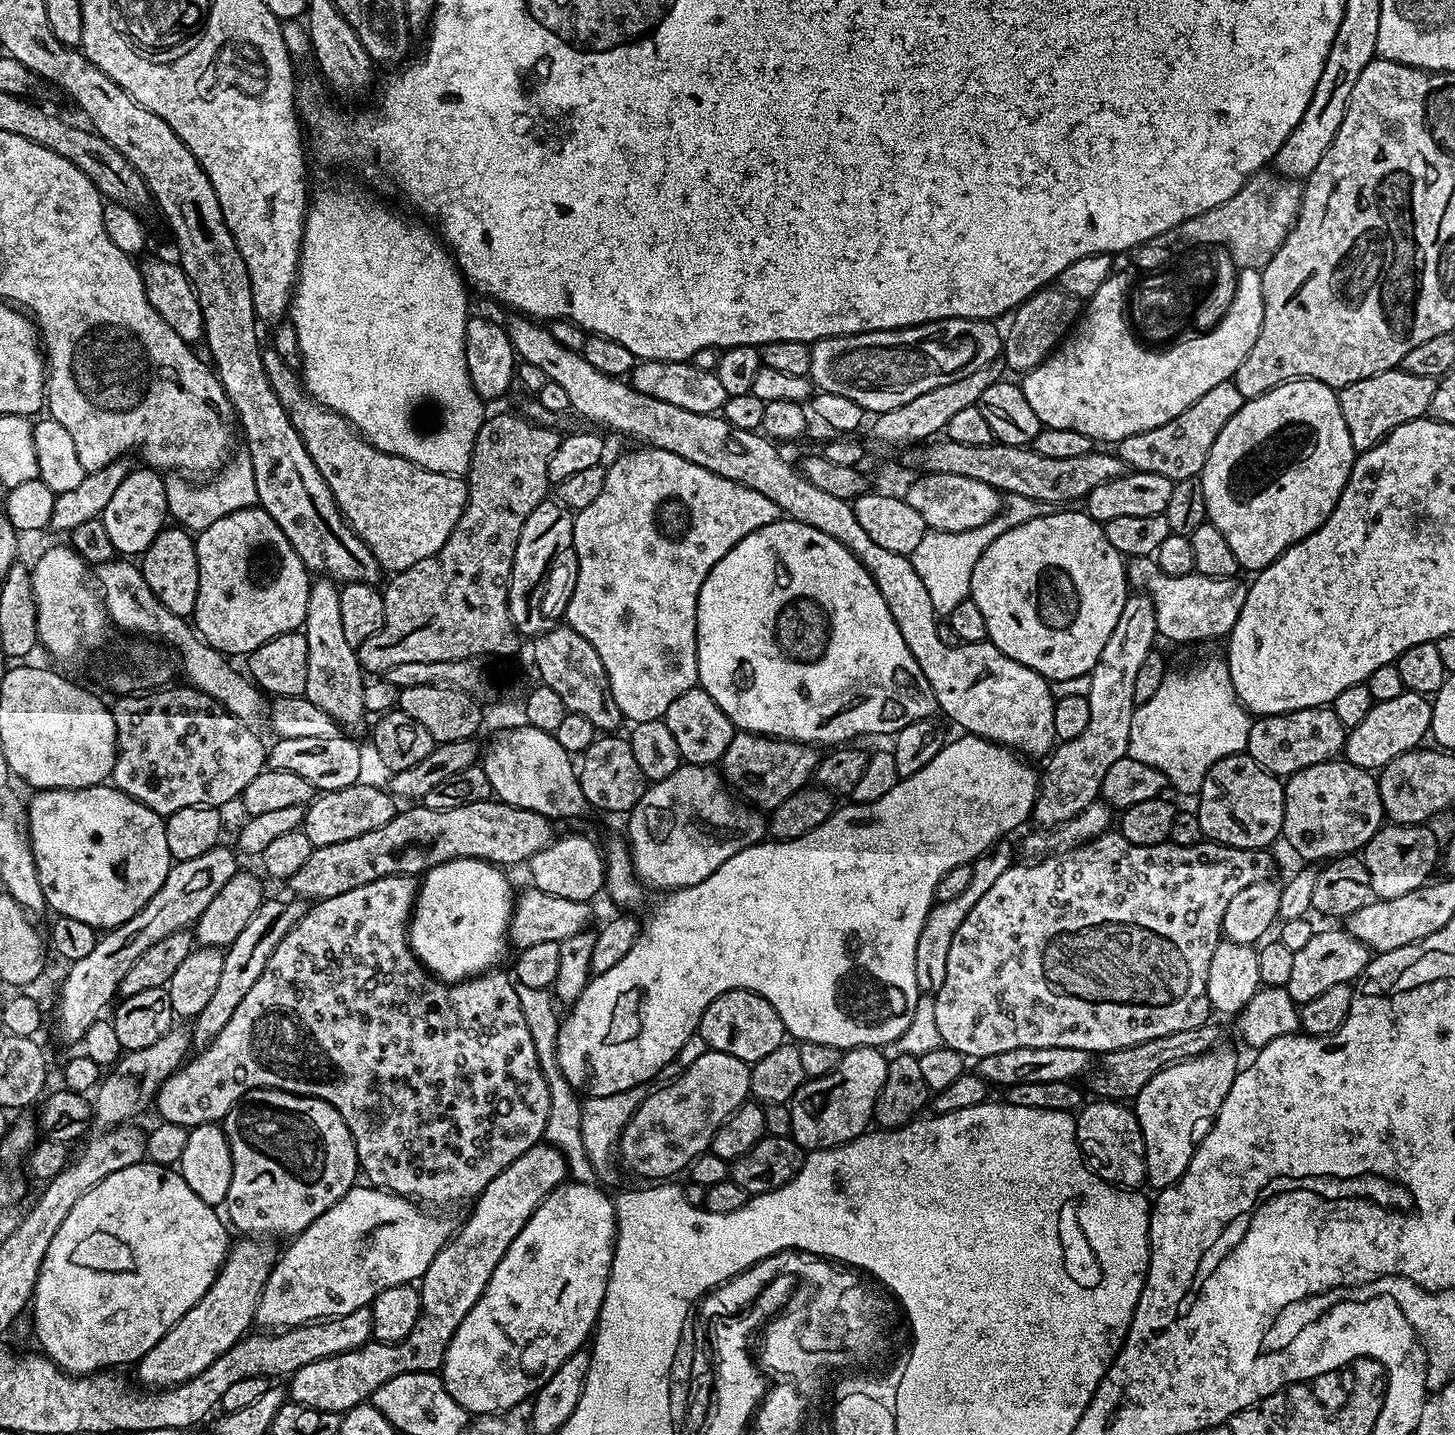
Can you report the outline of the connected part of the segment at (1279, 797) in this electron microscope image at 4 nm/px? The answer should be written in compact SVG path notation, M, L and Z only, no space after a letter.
M1244 752L1222 758L1210 766L1206 778L1202 782L1198 793L1200 805L1194 808L1198 822L1202 822L1202 830L1209 841L1225 844L1231 848L1267 849L1284 830L1284 784L1281 777L1272 775L1254 758Z

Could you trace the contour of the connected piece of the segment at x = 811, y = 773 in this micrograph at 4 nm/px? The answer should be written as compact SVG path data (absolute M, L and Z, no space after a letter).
M737 731L726 746L722 761L722 775L739 799L757 810L777 808L790 794L805 787L815 777L821 753L813 745L793 740L775 740L773 736L759 736L753 732Z

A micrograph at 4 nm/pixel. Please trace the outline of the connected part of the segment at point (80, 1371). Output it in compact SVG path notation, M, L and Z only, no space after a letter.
M141 1162L141 1163L139 1163L139 1164L135 1164L135 1165L134 1165L134 1166L126 1166L126 1170L114 1170L114 1174L110 1174L110 1178L102 1178L102 1182L98 1182L98 1186L94 1186L94 1190L86 1190L86 1194L82 1194L82 1198L78 1198L78 1202L77 1202L77 1203L76 1203L76 1205L74 1205L74 1206L73 1206L73 1208L72 1208L72 1209L71 1209L71 1210L70 1210L70 1214L66 1214L66 1218L65 1218L65 1219L64 1219L64 1220L63 1220L63 1222L62 1222L62 1226L58 1226L58 1234L54 1234L54 1238L50 1238L50 1246L46 1246L46 1258L42 1258L42 1266L41 1266L41 1267L40 1267L40 1273L39 1273L39 1274L38 1274L38 1282L37 1282L37 1283L36 1283L36 1289L35 1289L35 1290L33 1290L33 1291L32 1291L32 1299L31 1299L31 1301L30 1301L30 1313L31 1313L31 1312L32 1312L32 1328L33 1328L33 1330L34 1330L34 1331L36 1331L36 1338L37 1338L37 1340L38 1340L38 1341L39 1341L39 1342L40 1342L40 1348L39 1348L39 1351L40 1351L40 1352L41 1352L41 1353L43 1353L43 1355L45 1355L45 1356L47 1356L47 1357L48 1357L48 1359L50 1359L50 1360L52 1360L52 1361L53 1361L53 1362L54 1362L54 1363L56 1363L56 1365L58 1365L58 1367L59 1367L59 1368L60 1368L60 1369L62 1369L62 1370L63 1370L63 1372L66 1372L66 1373L69 1373L69 1374L71 1374L71 1375L74 1375L74 1376L87 1376L87 1375L88 1375L88 1373L90 1373L90 1372L99 1372L99 1371L101 1371L101 1370L112 1370L112 1369L115 1369L115 1368L116 1368L116 1367L117 1367L117 1366L116 1366L116 1365L115 1365L115 1364L129 1364L129 1366L132 1366L132 1365L135 1365L135 1364L136 1364L136 1363L137 1363L137 1362L139 1362L139 1361L140 1361L140 1359L141 1359L141 1358L142 1358L142 1357L144 1357L144 1356L145 1356L145 1354L147 1354L147 1353L148 1353L148 1351L150 1351L150 1350L151 1350L151 1349L152 1349L152 1347L153 1347L153 1346L155 1346L155 1344L156 1344L156 1343L158 1343L158 1341L159 1341L159 1340L160 1340L160 1339L162 1339L162 1338L163 1338L163 1337L164 1337L164 1336L165 1336L165 1335L166 1335L166 1334L167 1334L167 1333L168 1333L168 1332L169 1332L169 1330L170 1330L170 1329L171 1329L171 1328L173 1328L173 1326L174 1326L174 1325L175 1325L175 1324L176 1324L176 1323L177 1323L177 1322L178 1322L178 1318L182 1318L182 1314L186 1314L186 1310L190 1310L190 1306L194 1306L194 1305L195 1305L195 1304L196 1304L196 1303L198 1303L198 1302L199 1302L199 1300L200 1300L200 1299L201 1299L201 1298L202 1298L202 1294L206 1294L206 1293L207 1293L207 1292L208 1292L208 1291L209 1291L209 1290L210 1290L210 1286L211 1286L211 1285L212 1285L212 1283L213 1283L213 1282L214 1282L214 1280L215 1280L215 1278L216 1278L216 1276L217 1276L217 1274L219 1274L219 1273L220 1273L220 1267L221 1267L221 1266L223 1266L223 1265L224 1265L224 1259L226 1259L226 1257L227 1257L227 1256L228 1256L228 1249L229 1249L229 1247L230 1247L230 1239L229 1239L229 1240L228 1240L228 1232L229 1232L229 1229L228 1229L228 1228L227 1228L227 1227L226 1227L226 1224L225 1224L225 1221L224 1221L224 1220L223 1220L223 1219L222 1219L222 1216L221 1216L221 1220L222 1220L222 1221L220 1221L220 1216L219 1216L219 1214L218 1214L218 1213L216 1213L216 1212L219 1212L219 1211L217 1211L217 1209L216 1209L216 1208L215 1208L215 1207L213 1207L213 1205L210 1205L210 1204L207 1204L207 1203L206 1203L206 1202L202 1202L202 1198L198 1198L198 1194L194 1194L194 1190L190 1190L190 1186L186 1186L186 1182L185 1182L185 1181L184 1181L184 1180L183 1180L183 1179L182 1179L182 1177L180 1177L180 1173L179 1173L179 1171L177 1171L177 1169L176 1169L176 1168L175 1168L175 1167L172 1167L172 1166L165 1166L165 1165L162 1165L162 1164L153 1164L153 1163L151 1163L151 1162Z

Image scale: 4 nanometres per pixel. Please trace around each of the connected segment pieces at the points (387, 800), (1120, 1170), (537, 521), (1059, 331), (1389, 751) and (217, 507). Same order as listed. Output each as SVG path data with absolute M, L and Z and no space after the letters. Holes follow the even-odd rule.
M357 782L342 790L317 795L307 805L302 831L310 838L313 848L334 846L334 842L346 842L349 838L358 838L358 834L370 834L370 830L378 830L378 826L386 826L386 822L394 819L398 804L392 793L364 783Z
M1098 1098L1088 1101L1075 1115L1076 1144L1081 1153L1089 1159L1094 1158L1098 1176L1116 1187L1129 1190L1141 1187L1147 1176L1145 1174L1145 1142L1141 1134L1141 1126L1135 1111L1125 1103Z
M546 498L526 518L522 534L518 534L518 546L514 550L512 576L508 580L508 609L516 631L521 637L532 638L545 627L544 592L538 587L546 578L550 568L556 564L556 558L572 548L574 534L574 516L569 509L555 499Z
M1045 286L1011 313L1008 332L1002 336L1002 360L1007 371L1023 374L1034 370L1073 331L1082 312L1082 301L1059 286Z
M1405 690L1402 694L1398 694L1398 698L1390 698L1390 702L1373 703L1370 714L1366 714L1366 718L1358 722L1358 726L1347 729L1344 737L1343 759L1359 768L1369 770L1385 768L1394 758L1421 747L1431 727L1431 699L1423 696L1421 692Z
M236 454L228 463L215 473L201 488L195 488L187 479L167 481L168 516L179 527L199 534L206 526L218 522L218 518L226 518L226 514L234 514L243 508L253 507L257 503L254 470L247 454ZM209 483L209 484L208 484Z

